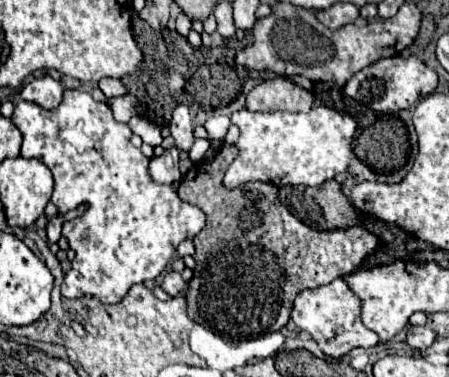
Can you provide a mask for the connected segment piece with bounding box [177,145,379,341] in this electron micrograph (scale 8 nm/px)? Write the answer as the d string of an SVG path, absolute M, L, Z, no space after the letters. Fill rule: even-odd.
M231 145L231 147L227 147L227 149L221 149L221 151L215 155L215 159L195 163L195 165L187 171L187 175L183 175L177 193L179 193L179 197L181 197L183 201L187 201L187 203L191 203L191 205L197 205L197 207L203 209L205 215L207 215L207 225L205 225L205 227L195 235L195 239L193 239L193 243L195 243L195 255L193 255L193 257L195 257L197 265L195 265L195 269L193 269L193 279L189 281L189 287L187 287L187 291L185 291L187 315L189 315L189 319L193 319L195 323L199 323L199 325L203 325L203 327L215 331L217 335L221 335L223 339L229 339L229 341L247 341L247 339L253 339L253 337L267 335L267 333L273 333L273 331L283 329L283 327L287 325L287 321L289 321L293 301L295 301L295 297L297 297L303 289L327 285L327 283L331 283L331 281L337 279L337 277L345 277L345 275L353 273L353 271L357 269L357 265L379 245L379 239L377 239L375 235L371 235L369 231L365 231L363 227L337 229L337 231L327 233L327 231L315 231L315 229L303 225L303 223L301 223L297 217L293 217L293 215L287 211L287 207L279 201L279 197L277 197L277 191L279 191L279 189L277 189L275 185L271 185L271 183L251 183L251 185L245 185L245 187L241 187L241 189L233 189L233 191L225 189L223 183L221 183L221 179L223 179L227 167L235 161L235 157L237 157L237 149Z

